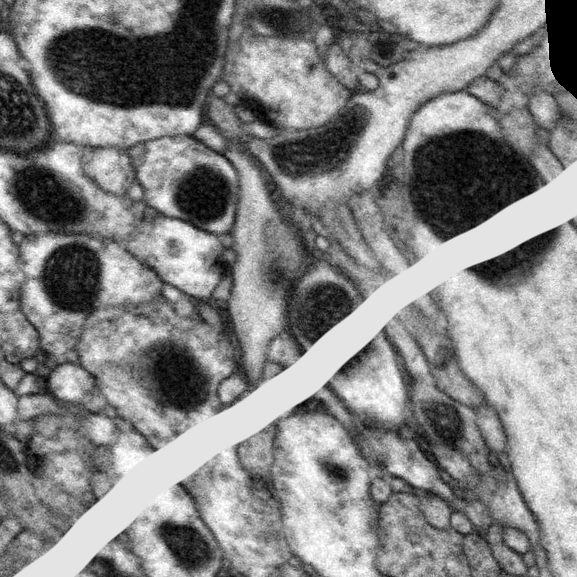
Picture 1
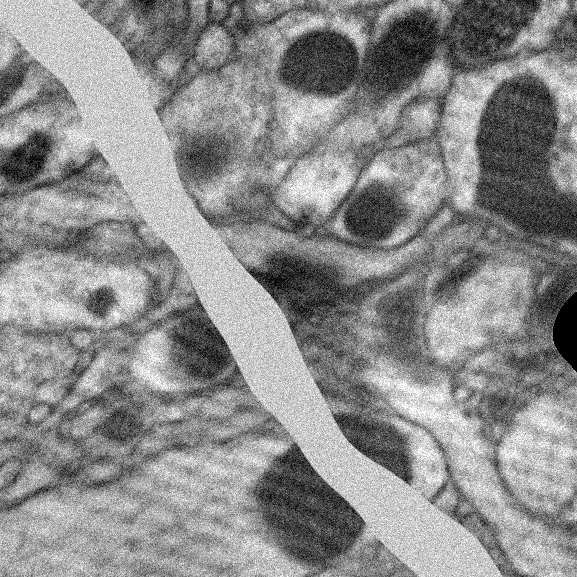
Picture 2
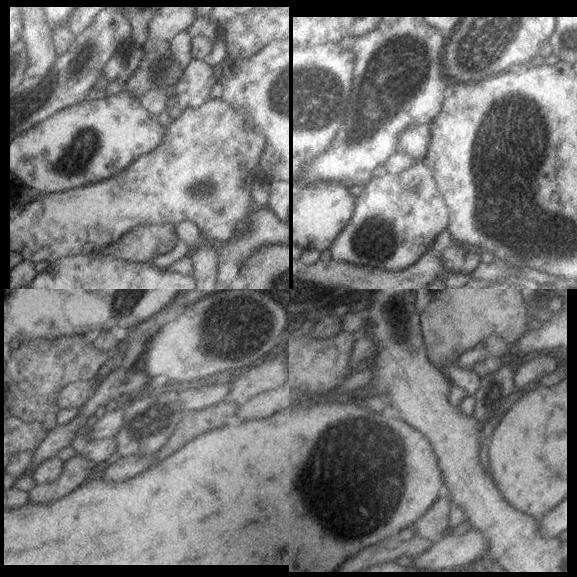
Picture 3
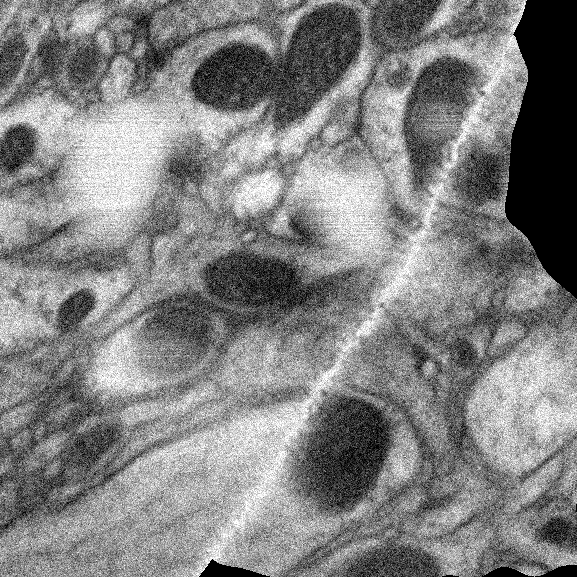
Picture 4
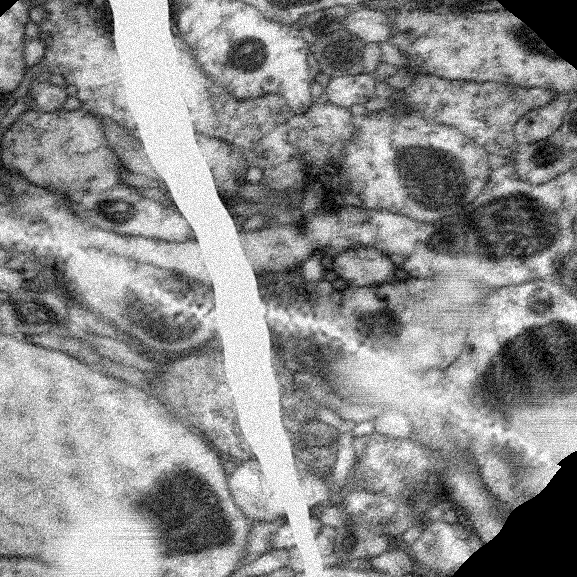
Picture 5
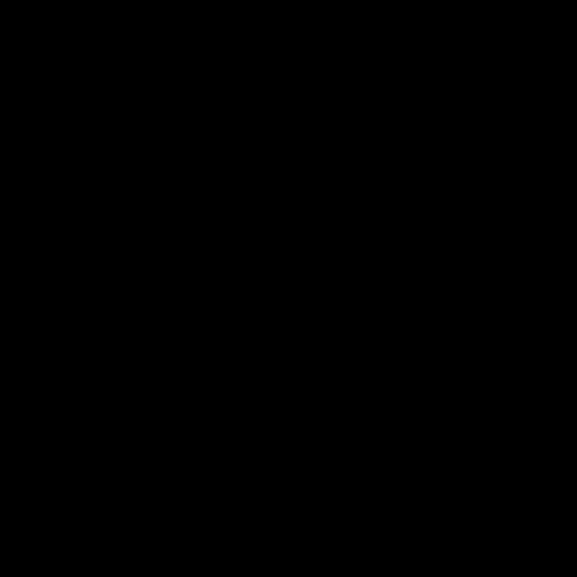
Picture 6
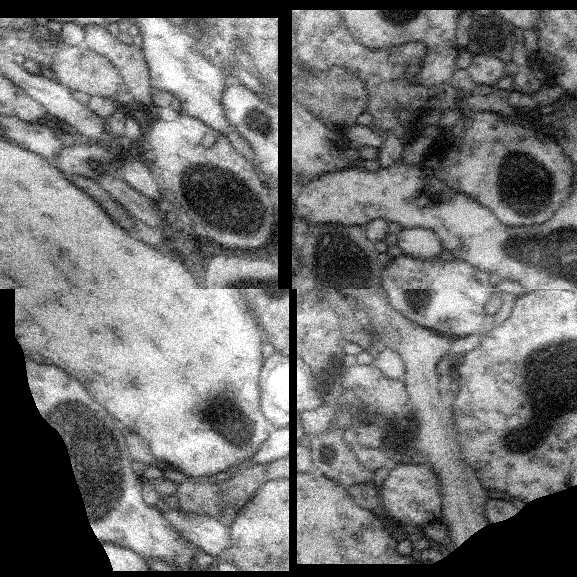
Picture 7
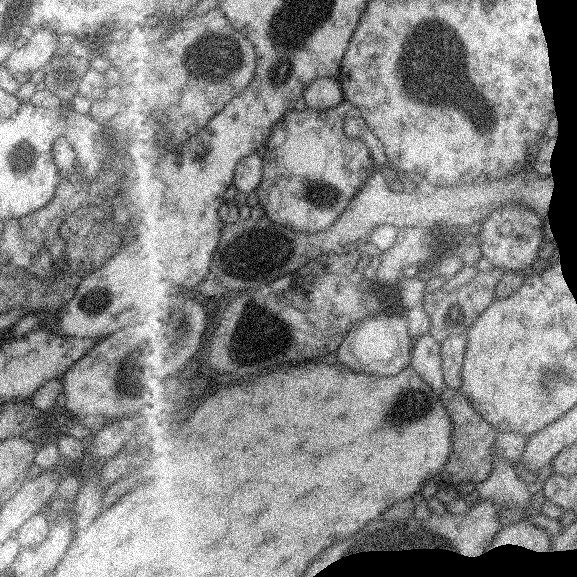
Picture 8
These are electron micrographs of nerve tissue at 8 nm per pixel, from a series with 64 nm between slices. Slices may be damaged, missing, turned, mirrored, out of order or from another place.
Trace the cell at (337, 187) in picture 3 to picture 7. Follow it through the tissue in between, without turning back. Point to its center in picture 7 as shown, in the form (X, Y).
(420, 243)

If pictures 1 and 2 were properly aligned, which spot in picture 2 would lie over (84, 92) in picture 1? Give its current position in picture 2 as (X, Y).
(493, 107)

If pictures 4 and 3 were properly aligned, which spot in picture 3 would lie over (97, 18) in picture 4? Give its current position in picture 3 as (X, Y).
(176, 22)

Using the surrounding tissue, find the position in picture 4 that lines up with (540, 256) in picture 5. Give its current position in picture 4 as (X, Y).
(363, 42)

